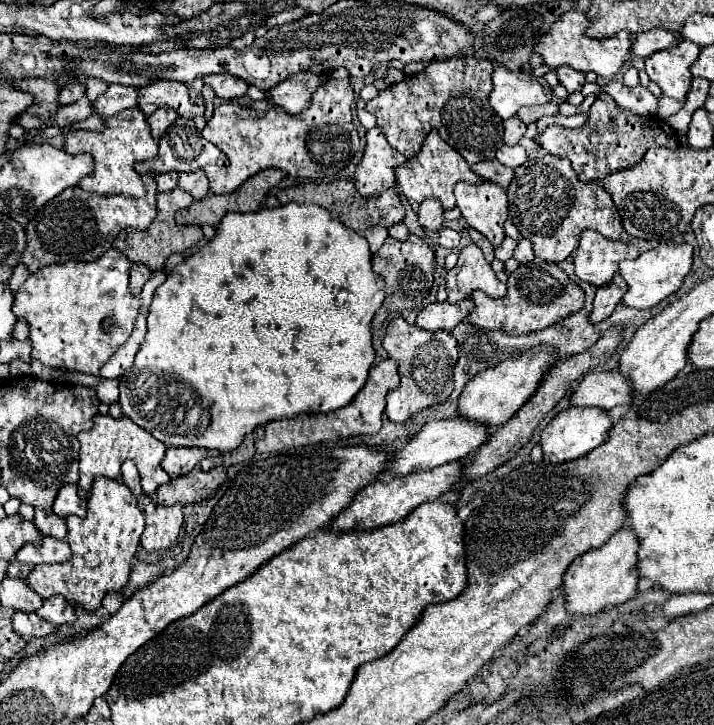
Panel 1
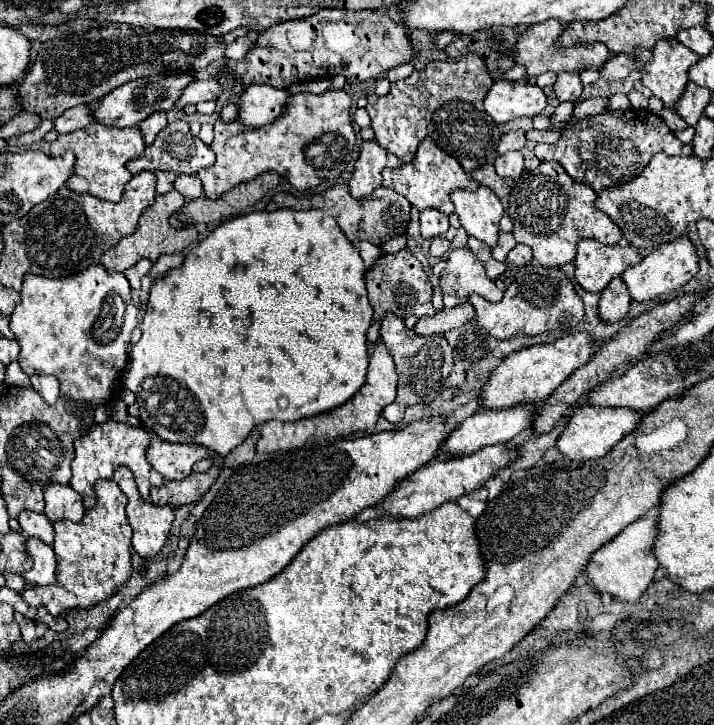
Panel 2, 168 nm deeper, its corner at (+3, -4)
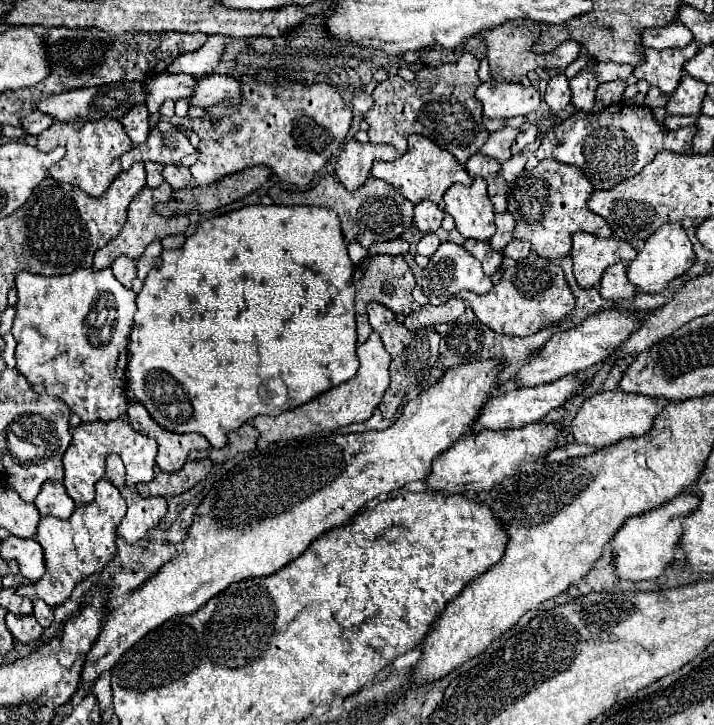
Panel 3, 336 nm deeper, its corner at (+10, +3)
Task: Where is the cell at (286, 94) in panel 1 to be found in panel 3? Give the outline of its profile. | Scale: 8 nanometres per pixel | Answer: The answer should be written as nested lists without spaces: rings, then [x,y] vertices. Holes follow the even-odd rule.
[[[211,72],[207,76],[203,76],[201,80],[197,80],[193,94],[187,98],[189,106],[199,106],[199,108],[207,108],[209,104],[217,104],[221,100],[229,100],[233,104],[239,104],[239,84],[235,78],[221,74],[221,72]]]

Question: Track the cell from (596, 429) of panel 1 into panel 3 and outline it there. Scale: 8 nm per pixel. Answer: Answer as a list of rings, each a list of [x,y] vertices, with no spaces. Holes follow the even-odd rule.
[[[613,390],[613,392],[599,392],[583,402],[579,408],[579,414],[571,422],[571,434],[573,442],[587,444],[593,448],[605,448],[613,446],[623,438],[637,438],[649,432],[653,428],[653,422],[657,414],[667,406],[665,398],[653,398],[645,394],[629,394],[623,390]]]

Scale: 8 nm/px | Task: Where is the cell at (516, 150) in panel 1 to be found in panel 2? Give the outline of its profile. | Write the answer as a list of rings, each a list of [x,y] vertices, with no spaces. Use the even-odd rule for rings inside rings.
[[[510,151],[510,153],[504,153],[500,155],[496,161],[494,161],[494,167],[496,167],[496,173],[500,177],[512,177],[512,179],[518,179],[524,171],[524,159],[522,159],[522,153],[520,151]]]

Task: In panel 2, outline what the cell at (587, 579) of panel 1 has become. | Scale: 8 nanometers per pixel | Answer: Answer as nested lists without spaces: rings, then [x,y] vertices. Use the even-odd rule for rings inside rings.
[[[648,513],[646,517],[630,523],[620,535],[604,543],[598,551],[592,553],[588,565],[584,567],[584,573],[588,577],[588,583],[598,595],[610,595],[618,601],[636,603],[646,587],[650,585],[654,571],[658,569],[658,563],[652,555],[652,543],[654,543],[654,531],[656,531],[656,517]]]

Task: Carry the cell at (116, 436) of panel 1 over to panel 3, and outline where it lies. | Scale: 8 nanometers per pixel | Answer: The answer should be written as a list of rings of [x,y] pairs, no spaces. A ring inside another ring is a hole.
[[[127,416],[109,422],[81,422],[79,426],[71,428],[73,440],[67,452],[63,454],[63,468],[65,478],[63,484],[67,494],[73,498],[75,504],[89,504],[95,498],[95,482],[99,482],[105,475],[105,458],[115,452],[121,456],[123,464],[127,466],[127,486],[135,486],[139,482],[149,482],[155,476],[155,454],[157,442],[145,434],[139,434],[131,428]]]

